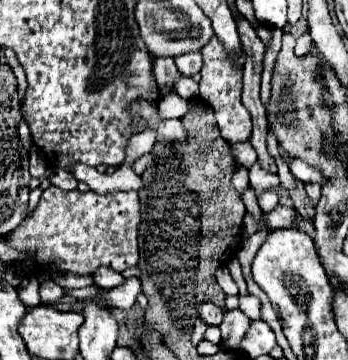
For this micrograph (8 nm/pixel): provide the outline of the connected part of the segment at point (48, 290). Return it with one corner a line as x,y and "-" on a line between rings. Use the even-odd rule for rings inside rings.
42,282
40,284
40,296
42,296
42,304
52,304
56,302
60,296
64,294
64,288
60,288
56,282

